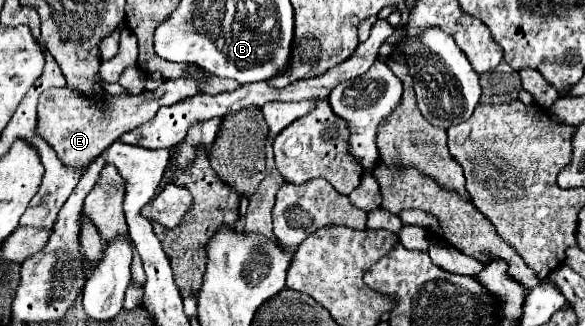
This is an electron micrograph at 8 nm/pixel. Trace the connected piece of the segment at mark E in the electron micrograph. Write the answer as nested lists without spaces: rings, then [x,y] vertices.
[[[189,67],[181,79],[165,81],[155,91],[145,91],[137,97],[121,95],[107,99],[87,99],[79,93],[73,93],[69,87],[63,89],[47,89],[39,99],[39,129],[37,133],[49,141],[49,145],[57,151],[59,159],[71,167],[89,165],[101,151],[105,151],[113,141],[117,141],[123,133],[133,131],[141,123],[147,123],[155,117],[157,109],[163,105],[173,105],[185,97],[193,97],[199,93],[199,85],[207,79],[207,73],[201,67]]]

